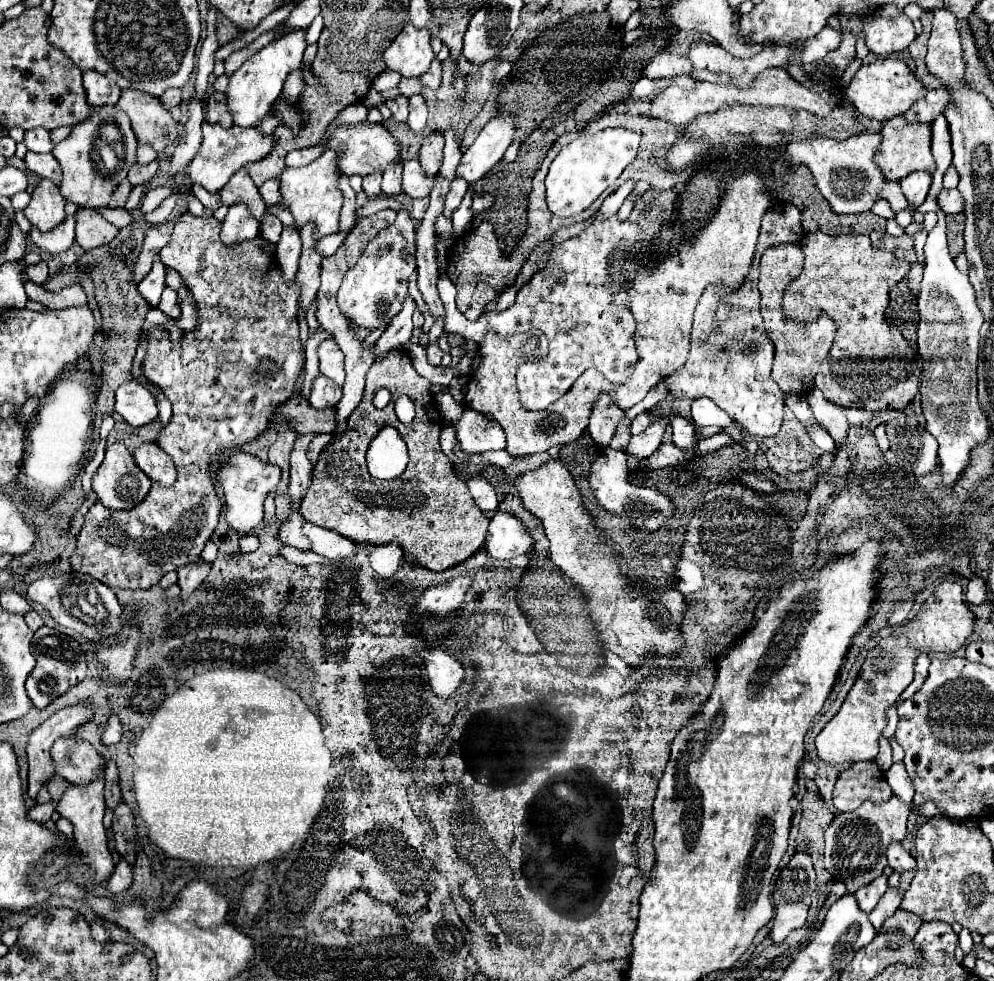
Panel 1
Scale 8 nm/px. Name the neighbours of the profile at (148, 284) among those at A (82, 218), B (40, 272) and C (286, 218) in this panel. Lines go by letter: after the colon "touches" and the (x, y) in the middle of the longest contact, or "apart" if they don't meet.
A: apart
B: apart
C: apart

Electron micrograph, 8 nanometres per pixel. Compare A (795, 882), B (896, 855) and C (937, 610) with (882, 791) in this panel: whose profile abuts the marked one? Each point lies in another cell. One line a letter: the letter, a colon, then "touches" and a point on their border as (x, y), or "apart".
A: apart
B: apart
C: touches (862, 761)

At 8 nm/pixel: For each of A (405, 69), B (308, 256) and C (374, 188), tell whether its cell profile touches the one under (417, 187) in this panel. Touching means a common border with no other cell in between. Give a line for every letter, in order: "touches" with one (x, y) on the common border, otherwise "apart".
A: apart
B: apart
C: apart

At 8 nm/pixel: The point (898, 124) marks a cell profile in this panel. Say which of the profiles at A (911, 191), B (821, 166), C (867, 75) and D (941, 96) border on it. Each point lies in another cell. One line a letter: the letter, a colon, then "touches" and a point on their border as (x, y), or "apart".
A: touches (915, 171)
B: touches (874, 158)
C: touches (893, 117)
D: touches (914, 122)

